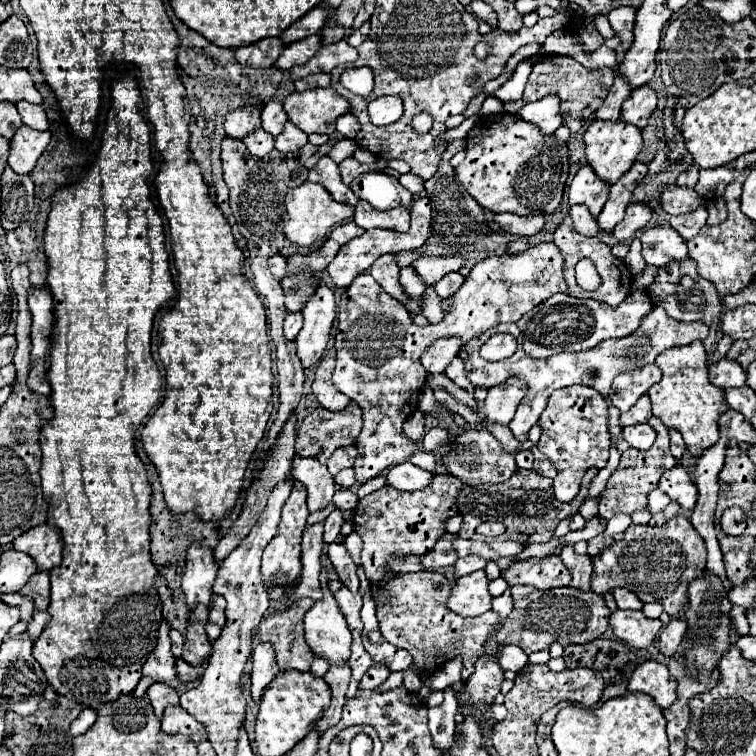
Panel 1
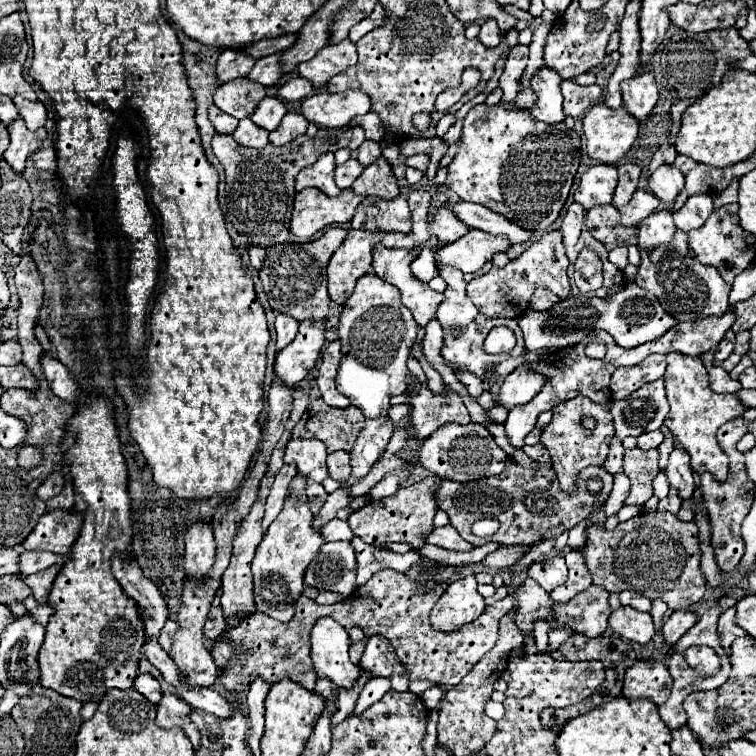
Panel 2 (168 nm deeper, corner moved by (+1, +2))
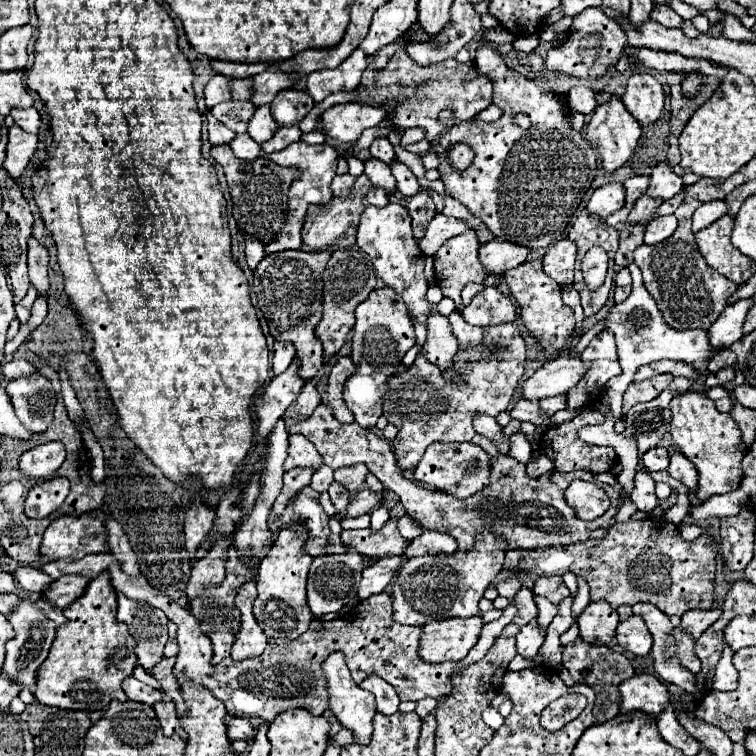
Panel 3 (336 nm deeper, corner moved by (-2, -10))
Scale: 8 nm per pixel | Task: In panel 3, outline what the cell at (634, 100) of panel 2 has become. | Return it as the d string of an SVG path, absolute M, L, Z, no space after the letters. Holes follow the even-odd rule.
M632 74L622 102L638 124L646 126L656 122L664 110L664 88L652 74Z

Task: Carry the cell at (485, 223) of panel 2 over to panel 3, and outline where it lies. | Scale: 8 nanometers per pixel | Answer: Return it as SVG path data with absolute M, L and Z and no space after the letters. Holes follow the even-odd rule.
M436 214L432 218L432 222L426 228L426 236L418 242L420 250L426 256L434 256L436 250L444 244L444 240L456 236L456 234L464 234L472 230L472 226L466 220L460 218L452 218L452 216L444 216L444 214Z

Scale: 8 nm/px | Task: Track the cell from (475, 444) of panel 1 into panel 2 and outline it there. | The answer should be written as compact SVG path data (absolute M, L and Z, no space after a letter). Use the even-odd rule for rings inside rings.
M453 422L443 424L437 428L421 446L419 450L419 464L433 472L439 478L453 480L453 482L471 482L485 476L501 474L507 462L507 454L495 444L493 436L481 428L479 424L459 426Z

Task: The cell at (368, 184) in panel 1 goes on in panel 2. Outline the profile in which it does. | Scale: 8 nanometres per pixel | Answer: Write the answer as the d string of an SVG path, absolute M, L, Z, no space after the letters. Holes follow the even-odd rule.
M377 158L353 182L353 190L357 190L361 196L381 196L391 200L399 194L399 184L391 172L389 162L385 158Z

